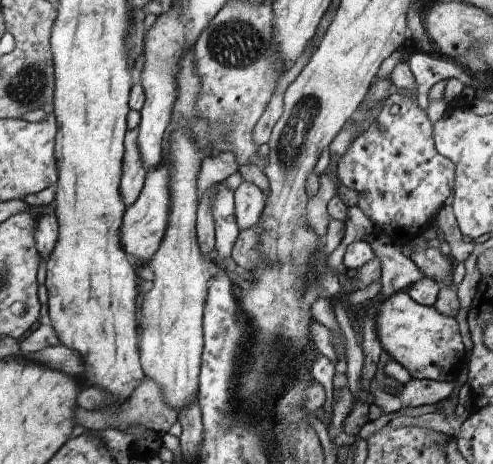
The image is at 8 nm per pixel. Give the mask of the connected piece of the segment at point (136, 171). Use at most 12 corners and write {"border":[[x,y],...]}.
{"border":[[138,128],[125,135],[119,191],[126,207],[137,200],[147,173]]}

